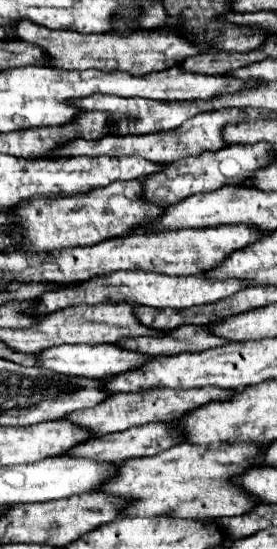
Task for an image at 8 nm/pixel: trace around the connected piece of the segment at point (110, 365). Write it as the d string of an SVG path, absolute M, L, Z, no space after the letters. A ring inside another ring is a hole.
M59 345L59 347L53 347L53 349L45 349L41 353L41 359L39 359L37 365L45 367L53 373L61 373L61 375L105 379L105 377L115 377L117 373L127 373L127 369L139 369L147 361L149 361L149 357L145 357L141 353L121 349L117 345Z

